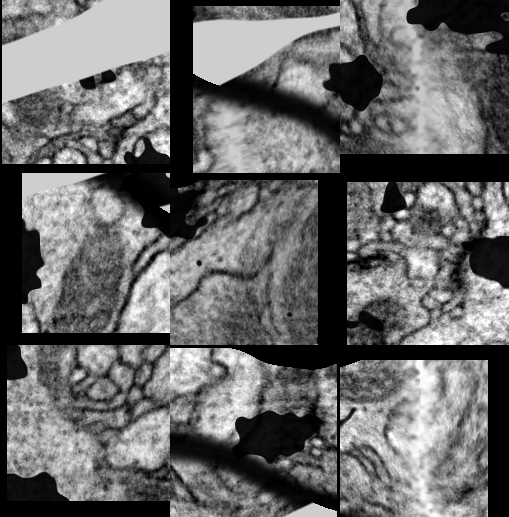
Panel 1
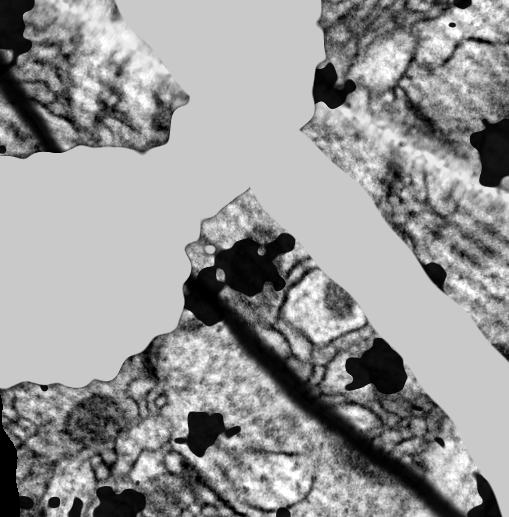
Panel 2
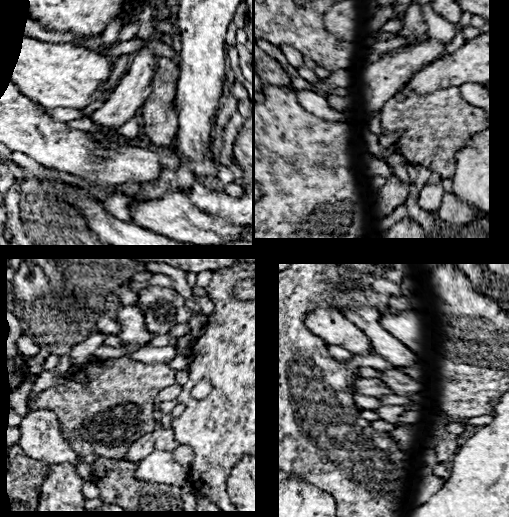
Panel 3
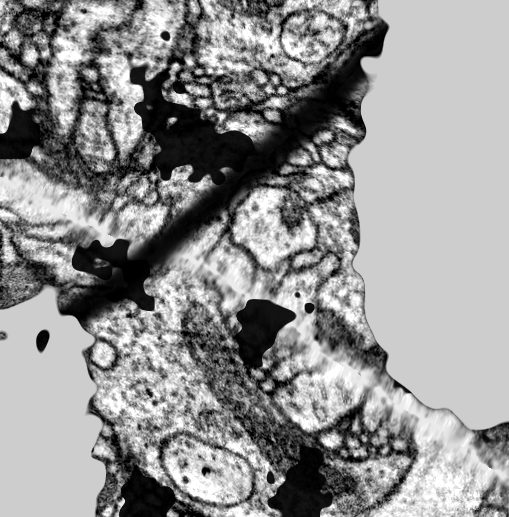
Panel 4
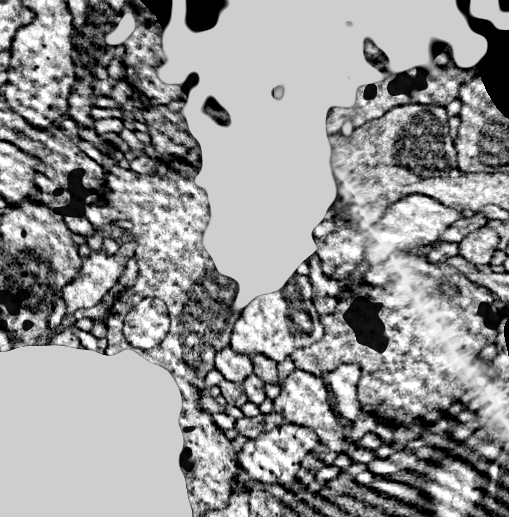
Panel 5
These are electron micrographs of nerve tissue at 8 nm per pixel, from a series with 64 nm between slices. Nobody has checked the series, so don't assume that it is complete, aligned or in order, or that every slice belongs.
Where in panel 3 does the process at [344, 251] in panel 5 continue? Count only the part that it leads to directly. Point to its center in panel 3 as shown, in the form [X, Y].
[394, 194]

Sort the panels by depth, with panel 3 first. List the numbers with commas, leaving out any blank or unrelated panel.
3, 4, 2, 1, 5

